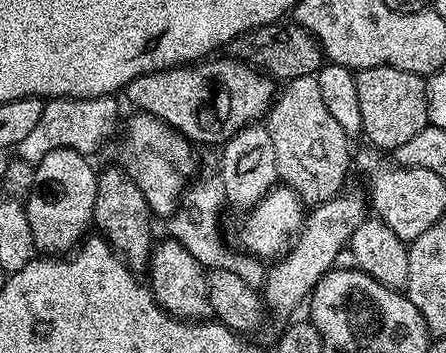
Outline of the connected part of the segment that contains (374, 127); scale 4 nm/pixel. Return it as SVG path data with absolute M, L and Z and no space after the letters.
M376 66L358 70L355 74L355 88L359 91L359 109L363 115L363 134L369 137L368 145L378 151L395 152L407 140L429 125L427 116L426 79L394 66Z

